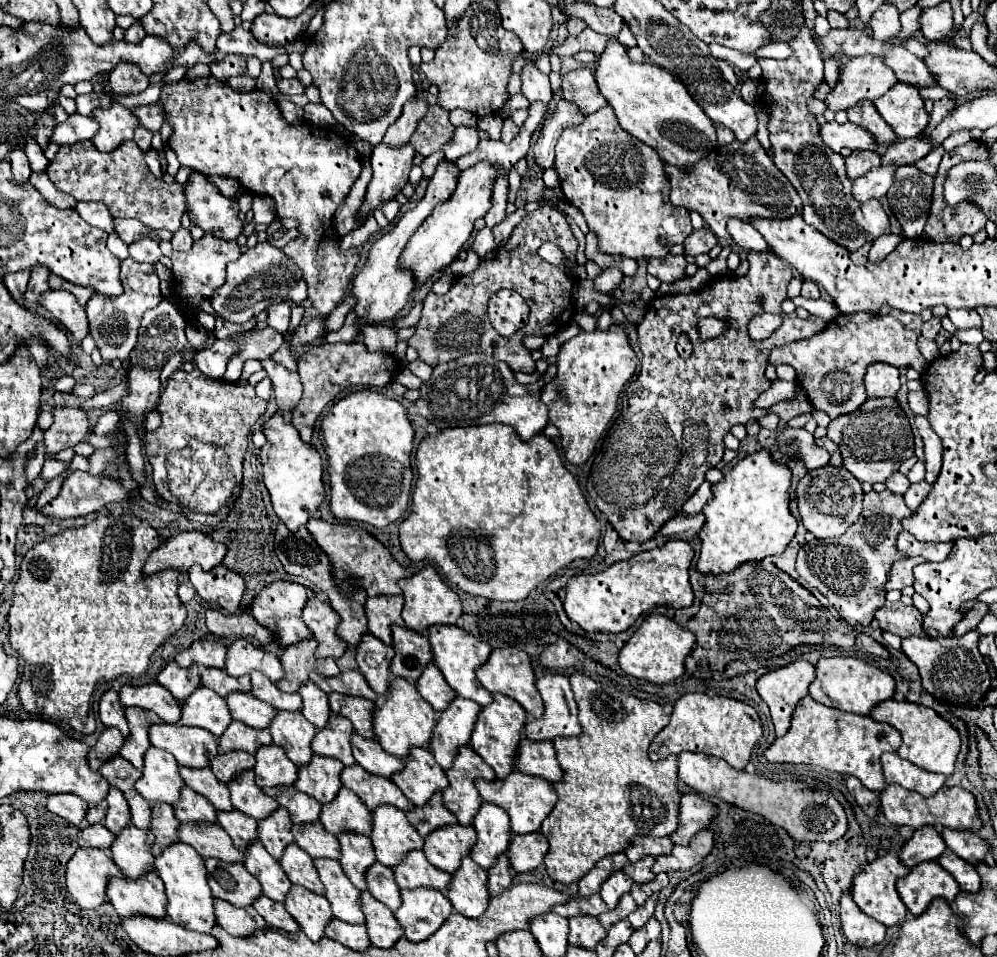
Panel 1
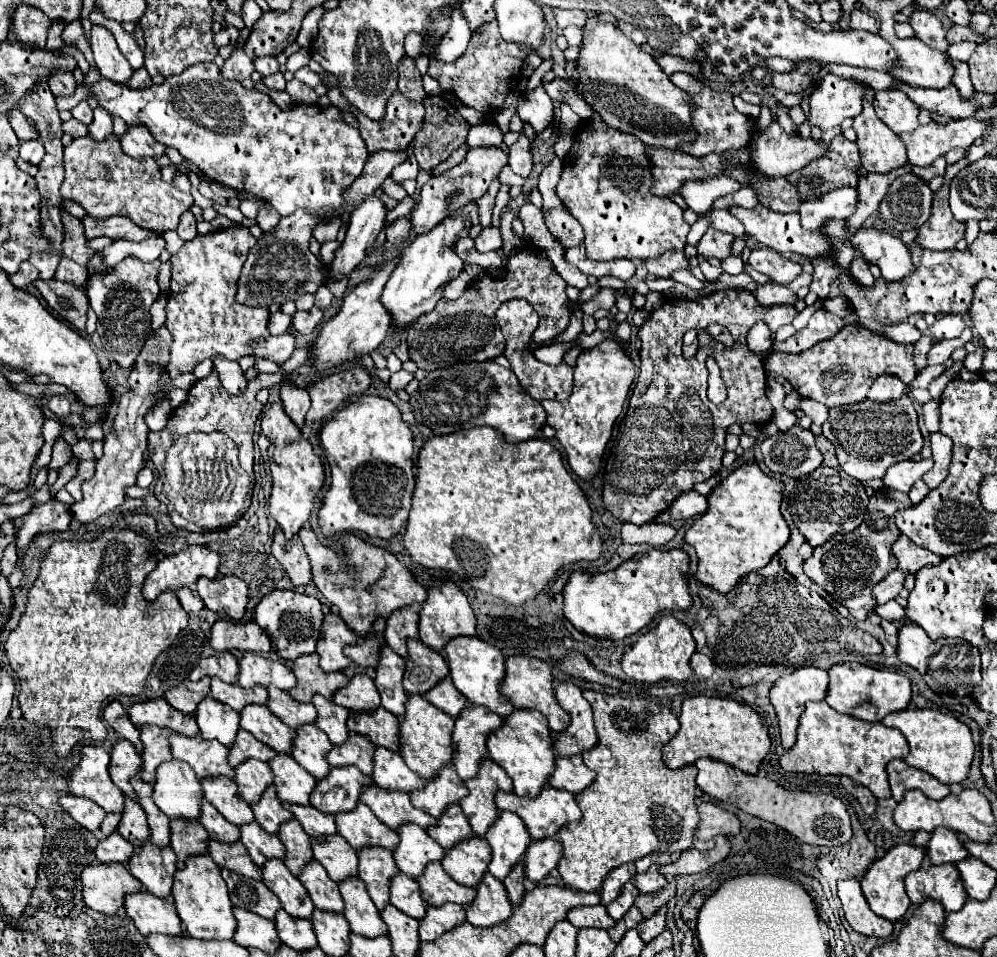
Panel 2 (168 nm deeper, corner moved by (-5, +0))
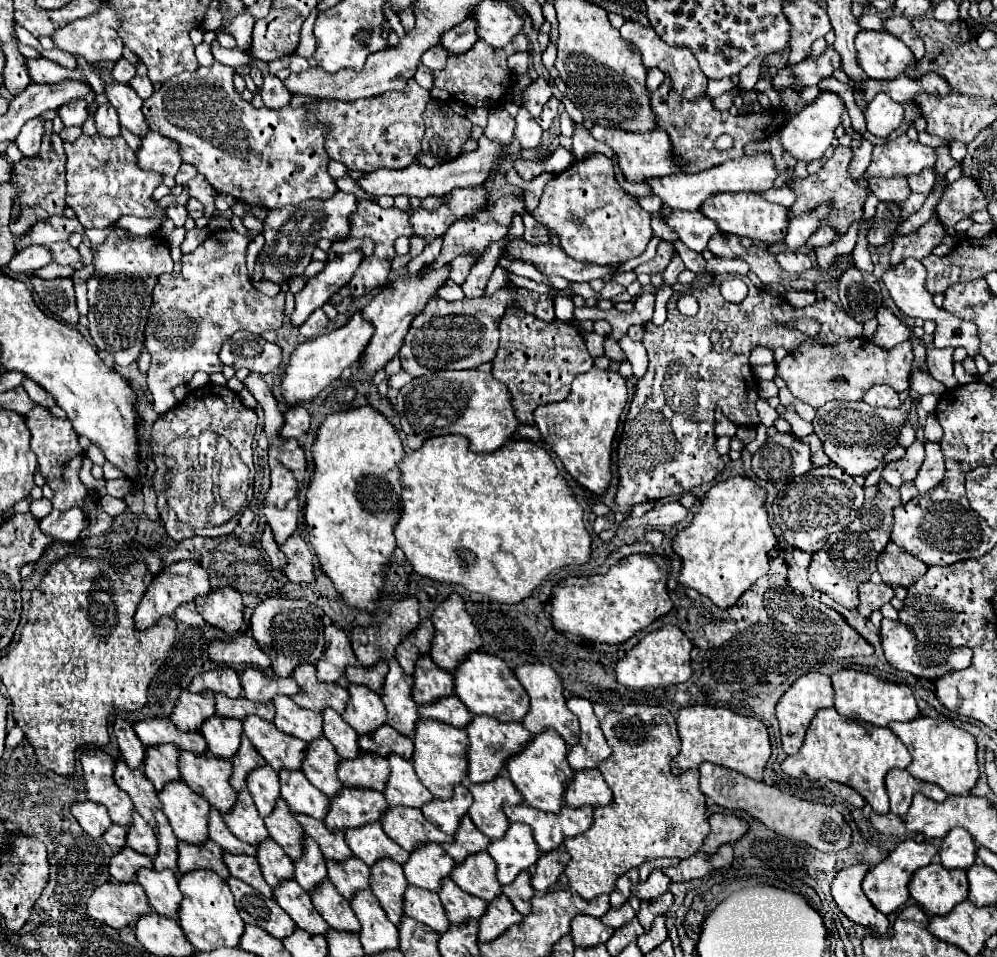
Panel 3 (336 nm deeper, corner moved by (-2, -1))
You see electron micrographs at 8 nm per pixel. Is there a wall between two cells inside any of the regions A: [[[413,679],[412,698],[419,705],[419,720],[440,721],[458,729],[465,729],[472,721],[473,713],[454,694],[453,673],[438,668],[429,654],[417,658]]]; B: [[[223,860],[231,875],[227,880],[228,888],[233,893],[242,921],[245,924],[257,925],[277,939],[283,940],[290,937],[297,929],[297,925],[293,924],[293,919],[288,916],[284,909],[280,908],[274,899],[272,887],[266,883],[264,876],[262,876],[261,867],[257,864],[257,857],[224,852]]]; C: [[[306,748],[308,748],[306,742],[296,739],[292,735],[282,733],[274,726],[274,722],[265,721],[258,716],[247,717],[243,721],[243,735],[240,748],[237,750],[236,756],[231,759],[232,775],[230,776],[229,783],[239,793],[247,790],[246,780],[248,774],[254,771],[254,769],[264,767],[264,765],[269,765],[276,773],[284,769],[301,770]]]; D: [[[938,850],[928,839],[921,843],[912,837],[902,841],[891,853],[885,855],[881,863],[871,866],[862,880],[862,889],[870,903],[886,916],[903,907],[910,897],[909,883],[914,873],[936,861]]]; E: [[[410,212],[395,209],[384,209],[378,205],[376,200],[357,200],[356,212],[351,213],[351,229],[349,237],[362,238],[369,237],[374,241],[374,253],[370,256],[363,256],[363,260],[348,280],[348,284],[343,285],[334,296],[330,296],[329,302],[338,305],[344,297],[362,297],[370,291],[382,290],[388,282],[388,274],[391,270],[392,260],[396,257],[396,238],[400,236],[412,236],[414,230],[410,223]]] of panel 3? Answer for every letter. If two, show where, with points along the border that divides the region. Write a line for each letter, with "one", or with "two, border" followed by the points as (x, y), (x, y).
A: two, border (453, 694), (436, 700), (419, 706)
B: two, border (230, 876), (243, 880), (265, 896), (273, 898)
C: two, border (243, 733), (255, 749), (267, 764)
D: one
E: one

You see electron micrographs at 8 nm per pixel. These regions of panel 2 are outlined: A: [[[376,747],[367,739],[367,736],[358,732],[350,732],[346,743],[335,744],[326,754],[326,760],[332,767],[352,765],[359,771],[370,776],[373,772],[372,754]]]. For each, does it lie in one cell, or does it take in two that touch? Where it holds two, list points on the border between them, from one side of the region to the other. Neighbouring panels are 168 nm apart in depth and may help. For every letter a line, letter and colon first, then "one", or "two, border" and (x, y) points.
A: one

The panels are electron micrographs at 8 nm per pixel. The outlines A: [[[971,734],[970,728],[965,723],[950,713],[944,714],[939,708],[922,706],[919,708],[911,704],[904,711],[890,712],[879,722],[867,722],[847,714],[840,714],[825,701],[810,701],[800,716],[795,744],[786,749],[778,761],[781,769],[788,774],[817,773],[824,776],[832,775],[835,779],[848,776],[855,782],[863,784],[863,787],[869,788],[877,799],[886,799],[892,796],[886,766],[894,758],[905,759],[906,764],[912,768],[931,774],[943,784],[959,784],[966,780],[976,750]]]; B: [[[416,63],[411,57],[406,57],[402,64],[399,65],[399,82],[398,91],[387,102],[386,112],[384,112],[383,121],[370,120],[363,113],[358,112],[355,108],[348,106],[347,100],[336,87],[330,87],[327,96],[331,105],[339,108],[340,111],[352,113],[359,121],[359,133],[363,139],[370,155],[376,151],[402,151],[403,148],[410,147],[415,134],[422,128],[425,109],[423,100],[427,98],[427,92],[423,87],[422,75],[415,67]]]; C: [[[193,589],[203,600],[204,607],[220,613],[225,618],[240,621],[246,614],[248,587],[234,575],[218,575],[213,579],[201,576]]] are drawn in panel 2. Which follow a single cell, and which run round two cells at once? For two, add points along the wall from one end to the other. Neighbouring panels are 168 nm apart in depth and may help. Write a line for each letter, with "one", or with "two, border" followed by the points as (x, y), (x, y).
A: two, border (879, 721), (887, 726), (897, 728), (902, 734), (909, 749), (905, 758)
B: two, border (398, 91), (408, 99), (421, 103)
C: one

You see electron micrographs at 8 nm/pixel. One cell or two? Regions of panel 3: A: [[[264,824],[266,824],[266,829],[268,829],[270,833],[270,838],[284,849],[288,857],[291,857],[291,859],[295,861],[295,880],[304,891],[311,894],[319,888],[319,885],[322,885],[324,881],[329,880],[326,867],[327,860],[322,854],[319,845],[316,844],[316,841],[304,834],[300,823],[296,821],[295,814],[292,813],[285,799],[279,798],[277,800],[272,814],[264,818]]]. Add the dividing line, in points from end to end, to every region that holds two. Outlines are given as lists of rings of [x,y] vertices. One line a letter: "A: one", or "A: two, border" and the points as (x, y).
A: two, border (307, 836), (304, 839), (301, 856), (295, 862)

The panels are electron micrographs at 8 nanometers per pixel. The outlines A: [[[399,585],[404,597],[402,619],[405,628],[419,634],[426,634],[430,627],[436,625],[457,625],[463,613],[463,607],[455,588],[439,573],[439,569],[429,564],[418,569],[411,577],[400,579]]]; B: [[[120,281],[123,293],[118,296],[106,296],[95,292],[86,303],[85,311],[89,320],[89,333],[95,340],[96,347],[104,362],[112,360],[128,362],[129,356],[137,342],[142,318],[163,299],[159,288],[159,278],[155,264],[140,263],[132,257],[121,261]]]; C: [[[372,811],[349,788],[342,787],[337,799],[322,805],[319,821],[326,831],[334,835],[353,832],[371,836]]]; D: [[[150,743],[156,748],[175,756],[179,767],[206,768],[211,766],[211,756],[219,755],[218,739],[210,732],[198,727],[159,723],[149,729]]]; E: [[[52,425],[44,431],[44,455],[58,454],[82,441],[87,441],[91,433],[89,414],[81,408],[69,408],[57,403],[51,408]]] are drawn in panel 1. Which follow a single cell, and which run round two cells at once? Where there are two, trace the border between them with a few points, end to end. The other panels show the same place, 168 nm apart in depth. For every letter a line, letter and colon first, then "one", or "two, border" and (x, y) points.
A: one
B: one
C: one
D: one
E: one

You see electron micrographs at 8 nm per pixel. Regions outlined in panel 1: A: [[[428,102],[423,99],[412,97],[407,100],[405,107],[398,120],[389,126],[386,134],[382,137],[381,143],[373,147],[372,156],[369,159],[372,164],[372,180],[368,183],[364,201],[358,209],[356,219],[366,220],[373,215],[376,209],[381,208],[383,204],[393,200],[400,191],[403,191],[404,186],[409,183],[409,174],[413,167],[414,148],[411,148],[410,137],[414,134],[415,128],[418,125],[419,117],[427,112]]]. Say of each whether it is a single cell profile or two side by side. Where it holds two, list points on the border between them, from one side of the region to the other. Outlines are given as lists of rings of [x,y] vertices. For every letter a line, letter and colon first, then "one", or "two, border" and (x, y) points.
A: two, border (381, 143), (392, 147), (400, 147), (408, 143)

